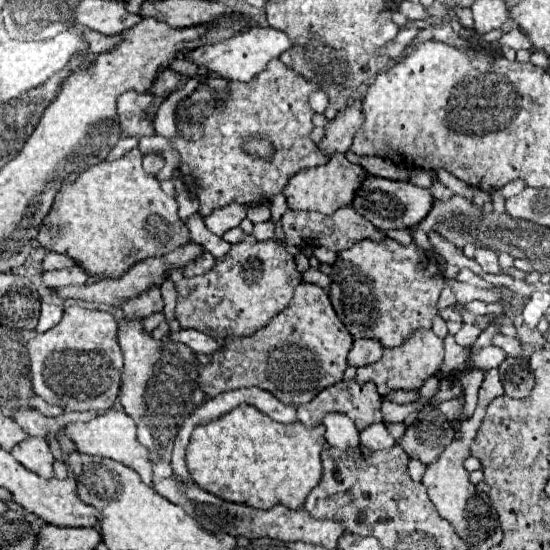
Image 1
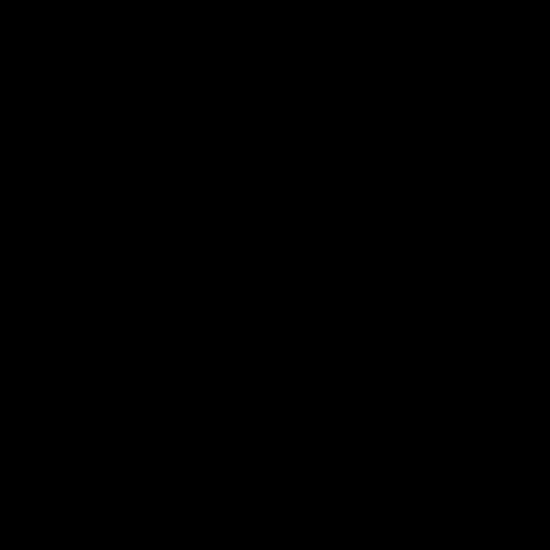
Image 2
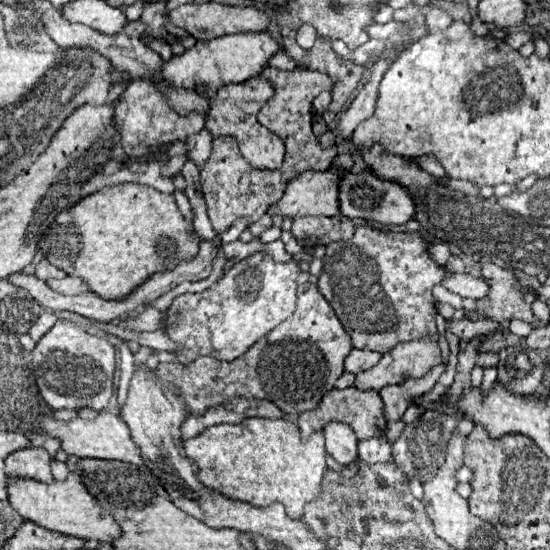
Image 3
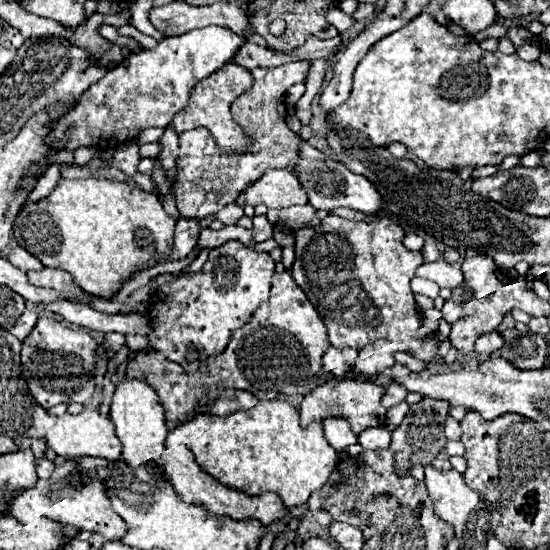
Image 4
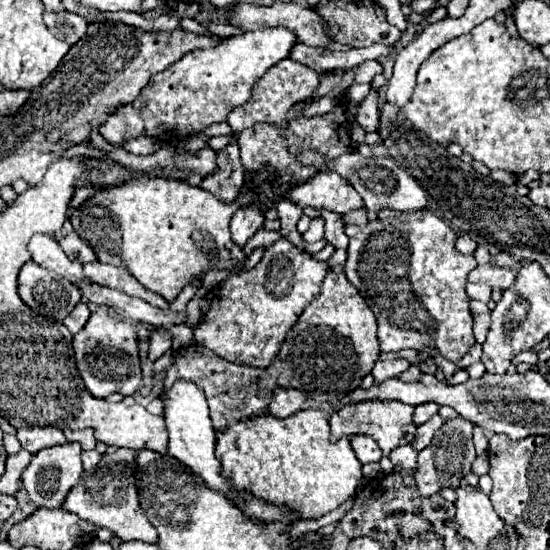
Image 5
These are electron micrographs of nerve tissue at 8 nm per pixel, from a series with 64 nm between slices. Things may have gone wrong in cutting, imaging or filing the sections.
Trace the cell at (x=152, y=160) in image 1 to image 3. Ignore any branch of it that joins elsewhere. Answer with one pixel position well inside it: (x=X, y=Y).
(x=173, y=166)

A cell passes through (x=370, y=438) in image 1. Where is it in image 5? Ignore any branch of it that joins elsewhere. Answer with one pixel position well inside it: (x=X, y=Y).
(x=405, y=459)

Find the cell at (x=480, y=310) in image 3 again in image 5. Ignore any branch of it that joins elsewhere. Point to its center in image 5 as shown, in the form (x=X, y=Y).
(x=547, y=313)

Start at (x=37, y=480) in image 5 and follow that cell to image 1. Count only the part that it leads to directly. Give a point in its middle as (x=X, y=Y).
(x=34, y=454)

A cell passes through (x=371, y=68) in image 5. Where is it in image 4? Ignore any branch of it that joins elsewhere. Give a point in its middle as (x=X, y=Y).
(x=209, y=178)

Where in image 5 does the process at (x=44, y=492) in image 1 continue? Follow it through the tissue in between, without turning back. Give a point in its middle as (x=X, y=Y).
(x=108, y=497)

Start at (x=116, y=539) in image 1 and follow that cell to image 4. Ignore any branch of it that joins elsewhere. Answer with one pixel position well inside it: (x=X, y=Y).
(x=219, y=549)

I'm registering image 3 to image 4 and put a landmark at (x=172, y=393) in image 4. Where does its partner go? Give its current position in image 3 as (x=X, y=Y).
(x=190, y=403)

